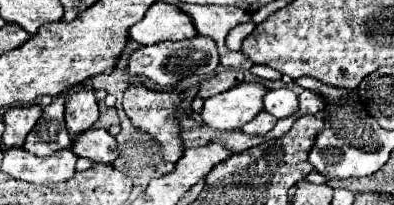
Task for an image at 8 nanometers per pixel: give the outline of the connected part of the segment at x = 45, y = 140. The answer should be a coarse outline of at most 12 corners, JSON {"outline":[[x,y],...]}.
{"outline":[[65,100],[45,106],[41,124],[25,138],[23,148],[51,156],[71,146],[63,120]]}

